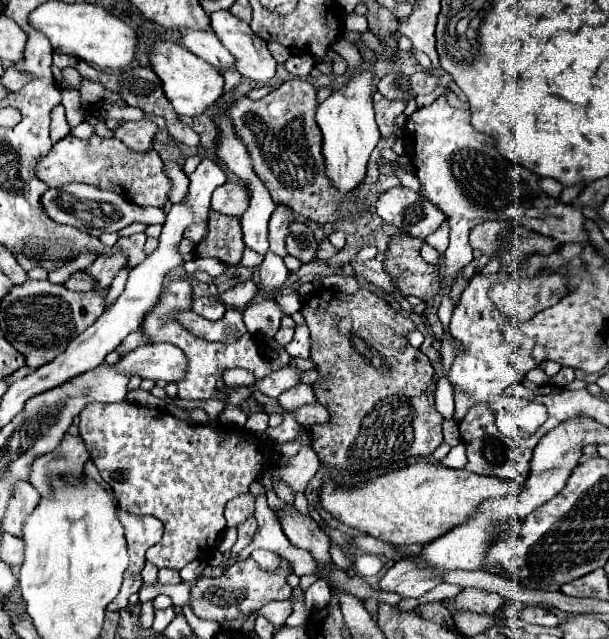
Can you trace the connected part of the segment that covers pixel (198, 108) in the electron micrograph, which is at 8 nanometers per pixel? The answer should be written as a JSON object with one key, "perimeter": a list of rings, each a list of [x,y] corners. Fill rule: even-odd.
{"perimeter":[[[170,42],[154,44],[150,52],[150,62],[152,62],[152,70],[160,76],[164,94],[172,102],[178,116],[190,116],[190,118],[200,116],[210,106],[214,106],[224,94],[224,78],[220,76],[220,72],[178,44],[170,44]]]}

